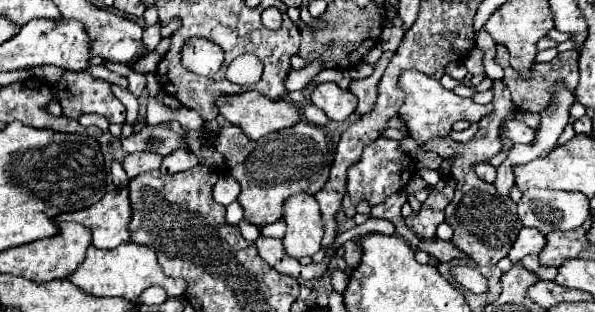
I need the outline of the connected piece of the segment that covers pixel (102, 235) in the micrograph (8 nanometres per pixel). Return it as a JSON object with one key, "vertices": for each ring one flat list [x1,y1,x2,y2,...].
{"vertices":[[113,189,99,203,75,213,65,213,65,221,77,221,91,231,93,247,97,249,115,249,127,243,129,217,131,205,127,189]]}

